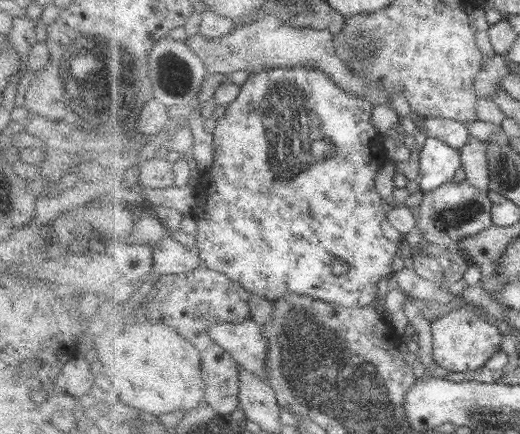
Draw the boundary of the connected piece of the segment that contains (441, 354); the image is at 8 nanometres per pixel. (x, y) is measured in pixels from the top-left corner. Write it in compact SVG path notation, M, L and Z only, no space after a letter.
M469 306L457 307L441 318L437 318L431 326L434 361L448 371L465 375L484 367L490 361L490 357L501 350L504 341L500 329L490 323L486 315L470 309Z

